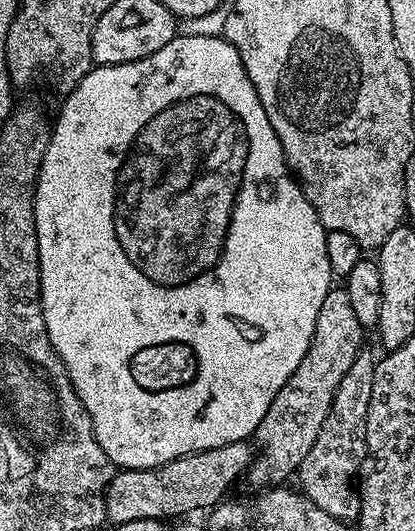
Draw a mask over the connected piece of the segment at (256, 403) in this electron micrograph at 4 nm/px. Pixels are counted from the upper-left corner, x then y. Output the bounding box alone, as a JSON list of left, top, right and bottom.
[34,35,332,469]

